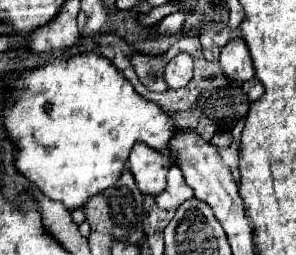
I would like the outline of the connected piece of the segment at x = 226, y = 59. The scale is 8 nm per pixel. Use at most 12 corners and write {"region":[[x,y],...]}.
{"region":[[241,37],[229,41],[219,57],[231,81],[255,75]]}

